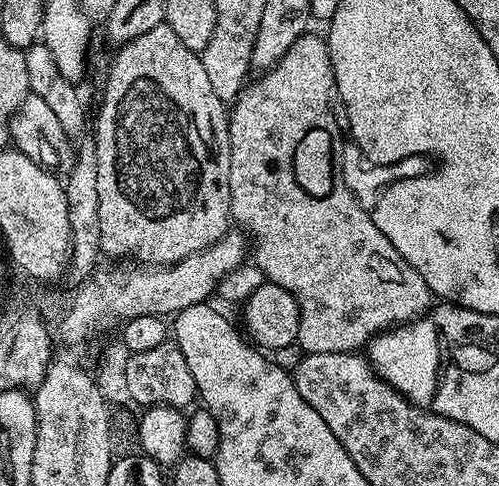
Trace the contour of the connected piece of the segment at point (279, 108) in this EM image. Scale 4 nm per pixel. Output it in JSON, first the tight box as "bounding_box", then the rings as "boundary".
{"bounding_box":[228,33,435,355],"boundary":[[[306,33],[298,37],[295,41],[295,45],[291,45],[291,49],[287,49],[287,53],[283,53],[283,57],[277,62],[276,65],[270,69],[270,71],[264,72],[260,77],[254,78],[252,82],[246,86],[245,90],[241,92],[239,96],[239,104],[241,107],[234,106],[232,110],[228,112],[229,117],[229,144],[231,145],[231,185],[229,186],[229,210],[231,212],[231,219],[234,224],[237,223],[242,232],[251,240],[251,259],[254,264],[257,264],[259,269],[265,275],[266,280],[275,285],[279,285],[283,289],[287,289],[287,293],[291,293],[291,297],[295,297],[297,302],[297,308],[301,310],[299,315],[299,333],[297,334],[296,346],[300,348],[306,355],[311,353],[343,353],[344,351],[351,351],[354,353],[360,352],[362,348],[368,344],[369,340],[374,335],[381,334],[382,331],[388,331],[394,325],[400,325],[402,323],[412,323],[414,319],[420,319],[430,307],[434,306],[435,296],[432,291],[429,290],[427,281],[423,281],[423,277],[416,271],[411,265],[407,265],[407,261],[399,253],[399,249],[395,249],[395,245],[391,245],[391,241],[387,241],[387,237],[383,233],[379,233],[379,229],[375,225],[372,214],[368,210],[365,211],[361,208],[359,200],[353,196],[351,188],[345,184],[345,171],[341,168],[341,131],[343,135],[343,127],[337,124],[337,115],[333,112],[333,103],[335,107],[335,88],[337,82],[333,76],[333,66],[331,65],[331,57],[329,56],[329,44],[324,38],[321,39],[314,33]]]}

